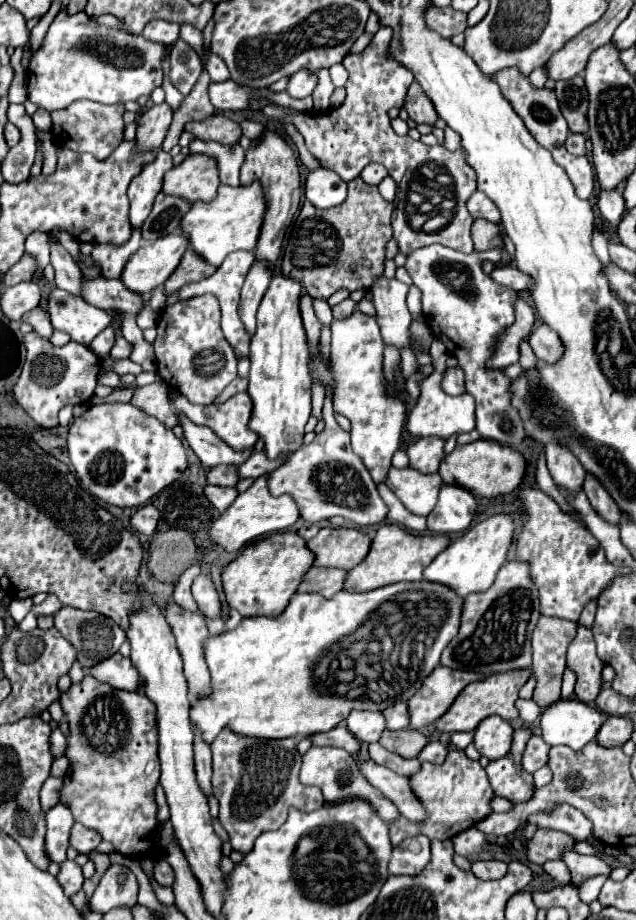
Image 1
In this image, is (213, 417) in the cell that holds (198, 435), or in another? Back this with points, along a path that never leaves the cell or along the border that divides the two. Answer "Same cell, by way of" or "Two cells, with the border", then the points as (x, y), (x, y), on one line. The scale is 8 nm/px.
Two cells, with the border (178, 415), (186, 416), (193, 424), (208, 426), (215, 434), (219, 435), (221, 440), (229, 444), (231, 448), (245, 449), (253, 447)

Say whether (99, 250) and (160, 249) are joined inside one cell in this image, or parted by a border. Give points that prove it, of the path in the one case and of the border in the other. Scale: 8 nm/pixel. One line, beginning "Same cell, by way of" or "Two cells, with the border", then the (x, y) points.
Two cells, with the border (120, 279), (120, 273), (123, 271), (124, 265), (127, 263), (127, 260), (129, 260), (129, 258), (142, 246), (143, 242)

